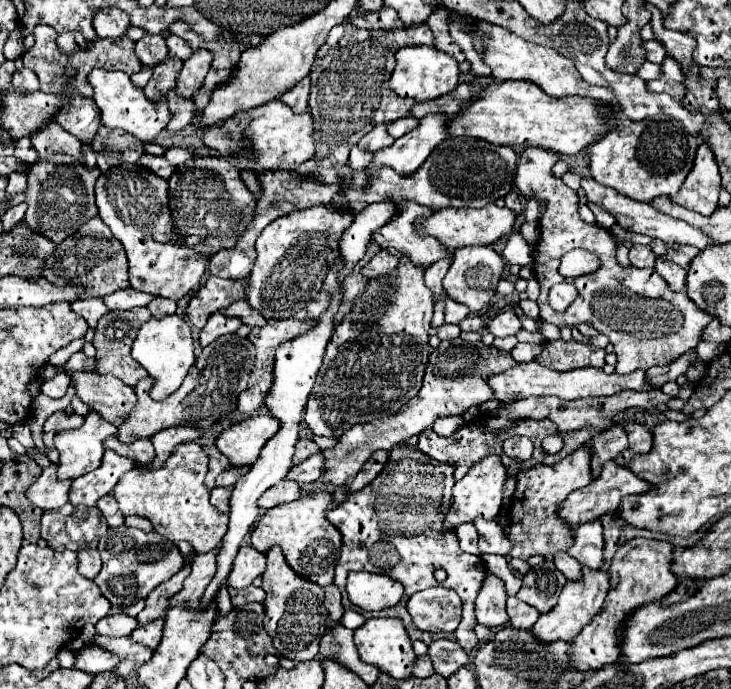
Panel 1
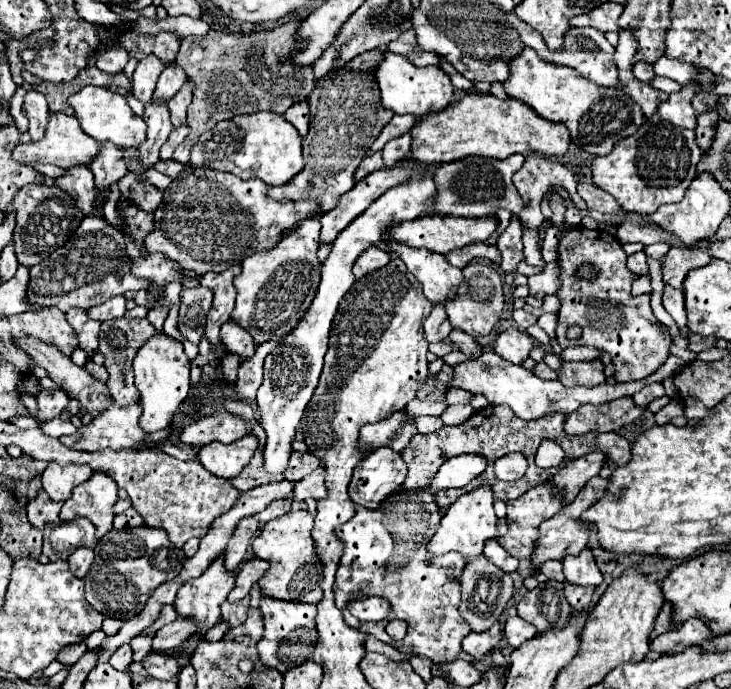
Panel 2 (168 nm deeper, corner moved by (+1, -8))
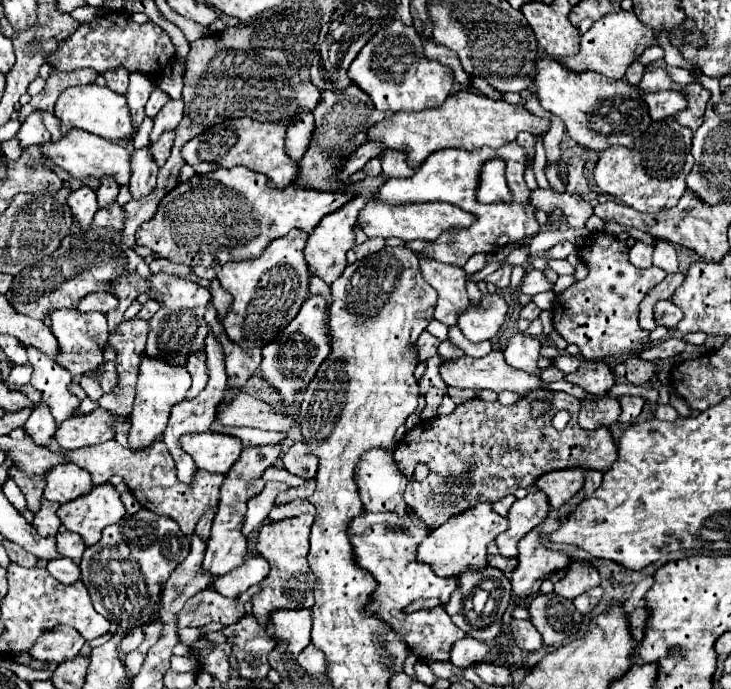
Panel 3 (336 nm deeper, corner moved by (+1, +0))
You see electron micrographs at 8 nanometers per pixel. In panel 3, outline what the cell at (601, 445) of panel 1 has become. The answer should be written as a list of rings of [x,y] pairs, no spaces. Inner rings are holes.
[[[556,470],[540,476],[536,480],[536,488],[548,496],[550,508],[558,510],[564,502],[568,502],[584,484],[584,470]]]

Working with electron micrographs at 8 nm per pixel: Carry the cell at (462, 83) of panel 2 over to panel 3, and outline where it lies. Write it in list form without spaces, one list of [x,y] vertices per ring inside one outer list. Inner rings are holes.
[[[471,76],[471,82],[474,92],[484,94],[484,96],[488,96],[488,98],[492,98],[492,100],[502,100],[502,94],[496,92],[496,90],[488,84],[486,79],[478,78],[478,76]]]

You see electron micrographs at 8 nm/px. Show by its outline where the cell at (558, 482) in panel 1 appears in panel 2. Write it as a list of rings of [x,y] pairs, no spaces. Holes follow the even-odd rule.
[[[548,480],[548,484],[538,484],[536,488],[530,488],[528,492],[524,492],[524,496],[516,498],[516,500],[508,500],[506,502],[508,506],[508,514],[506,514],[506,520],[508,520],[508,532],[506,536],[500,536],[498,542],[514,556],[520,560],[520,566],[518,566],[518,574],[520,576],[532,576],[532,560],[528,560],[528,556],[532,556],[532,548],[536,548],[536,532],[538,532],[538,526],[548,520],[550,516],[554,516],[562,506],[564,506],[564,500],[560,494],[554,492],[554,484]]]

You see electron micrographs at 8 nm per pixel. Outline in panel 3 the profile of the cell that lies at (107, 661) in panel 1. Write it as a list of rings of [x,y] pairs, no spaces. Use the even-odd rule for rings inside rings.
[[[140,628],[132,630],[130,634],[124,636],[124,640],[121,641],[120,648],[122,652],[130,652],[130,650],[136,650],[144,640],[144,632]]]

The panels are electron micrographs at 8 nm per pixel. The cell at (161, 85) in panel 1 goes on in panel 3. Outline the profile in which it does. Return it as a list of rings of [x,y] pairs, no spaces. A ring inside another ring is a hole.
[[[148,148],[134,150],[132,154],[132,180],[130,180],[130,196],[132,200],[140,200],[154,192],[156,188],[158,166],[152,160]]]

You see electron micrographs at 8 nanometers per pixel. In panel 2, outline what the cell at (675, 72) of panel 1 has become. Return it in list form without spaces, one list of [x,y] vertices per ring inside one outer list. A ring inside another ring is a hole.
[[[686,84],[678,92],[672,92],[664,104],[660,104],[658,114],[662,120],[672,122],[682,128],[694,128],[696,126],[696,112],[690,104],[690,98],[700,90],[696,84]]]

